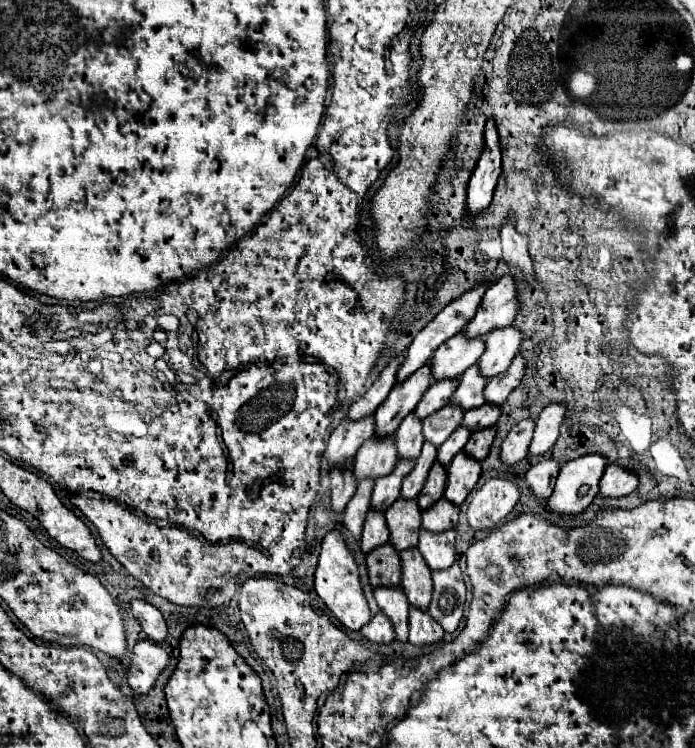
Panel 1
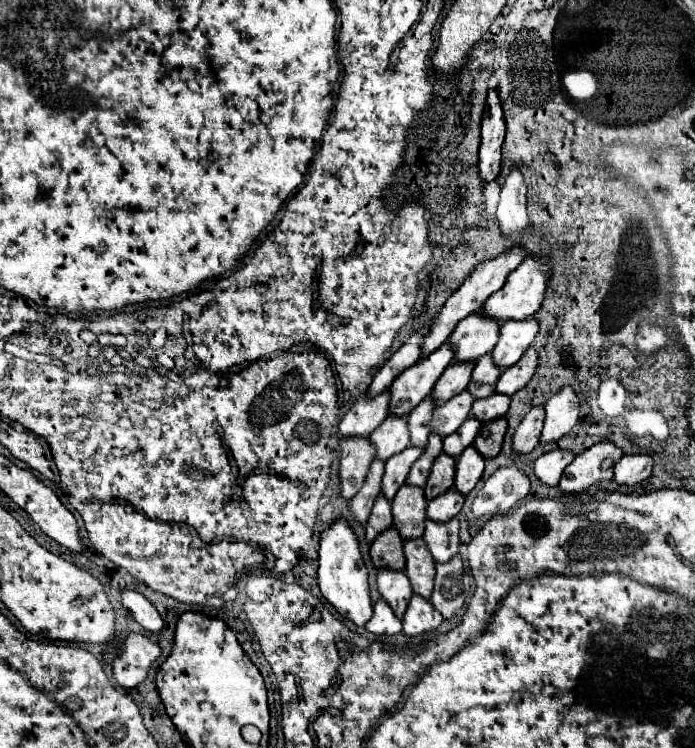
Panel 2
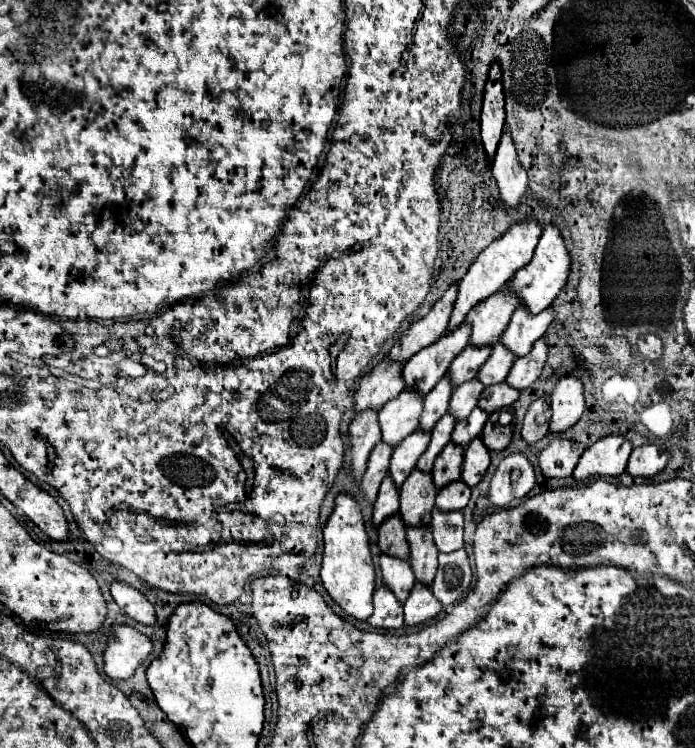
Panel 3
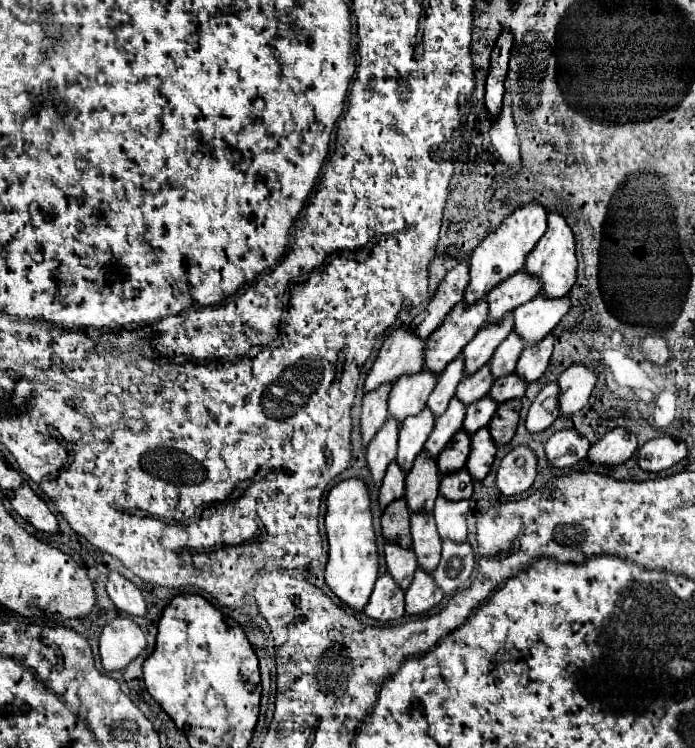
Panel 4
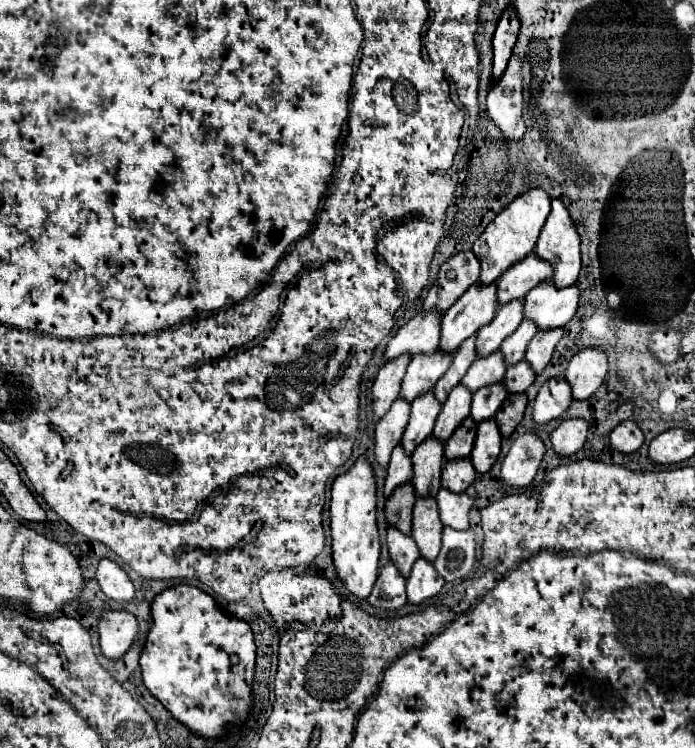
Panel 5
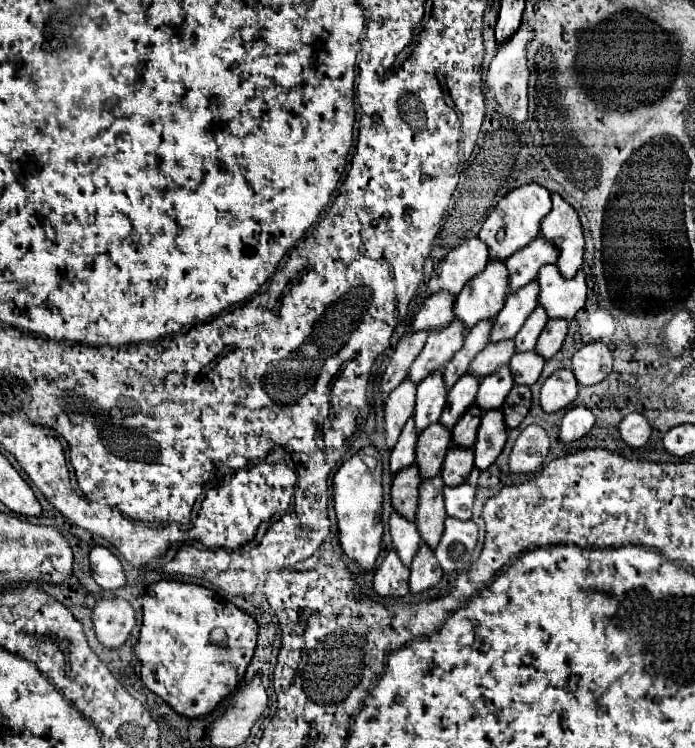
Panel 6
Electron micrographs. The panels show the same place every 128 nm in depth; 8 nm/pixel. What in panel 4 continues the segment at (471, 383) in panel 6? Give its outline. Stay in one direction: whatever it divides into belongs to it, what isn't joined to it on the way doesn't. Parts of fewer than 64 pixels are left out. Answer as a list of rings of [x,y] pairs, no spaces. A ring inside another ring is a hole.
[[[452,398],[444,416],[436,418],[434,430],[432,430],[430,438],[424,444],[424,452],[428,452],[432,458],[436,458],[444,450],[444,446],[452,440],[452,436],[462,428],[464,416],[466,416],[464,404],[460,404],[460,400]]]

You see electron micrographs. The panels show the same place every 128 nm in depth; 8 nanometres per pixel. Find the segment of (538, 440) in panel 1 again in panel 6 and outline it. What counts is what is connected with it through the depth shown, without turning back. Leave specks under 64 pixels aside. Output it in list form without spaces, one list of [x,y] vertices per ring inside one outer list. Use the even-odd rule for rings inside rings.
[[[604,342],[584,344],[572,356],[572,372],[580,386],[594,386],[612,372],[612,354]]]

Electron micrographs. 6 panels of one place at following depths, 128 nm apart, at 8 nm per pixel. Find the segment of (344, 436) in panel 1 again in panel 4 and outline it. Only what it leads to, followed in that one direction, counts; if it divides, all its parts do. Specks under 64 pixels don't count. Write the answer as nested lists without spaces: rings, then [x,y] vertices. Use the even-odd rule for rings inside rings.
[[[408,328],[394,330],[382,344],[376,362],[372,364],[364,382],[364,392],[372,392],[384,384],[394,384],[404,374],[420,372],[420,352],[424,352],[424,340],[414,336]]]

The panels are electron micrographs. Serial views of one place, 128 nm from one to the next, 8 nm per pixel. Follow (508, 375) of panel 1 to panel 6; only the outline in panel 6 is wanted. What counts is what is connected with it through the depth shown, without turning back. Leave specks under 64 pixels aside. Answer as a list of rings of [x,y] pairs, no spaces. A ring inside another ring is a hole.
[[[548,320],[542,334],[538,336],[534,352],[544,356],[544,360],[550,360],[560,350],[566,332],[568,332],[568,320]]]

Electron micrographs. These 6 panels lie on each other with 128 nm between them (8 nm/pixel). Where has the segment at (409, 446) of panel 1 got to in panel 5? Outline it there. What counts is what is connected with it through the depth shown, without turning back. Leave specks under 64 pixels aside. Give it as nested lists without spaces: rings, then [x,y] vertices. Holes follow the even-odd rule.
[[[474,336],[468,338],[468,340],[456,350],[454,360],[452,360],[448,372],[436,382],[436,386],[434,386],[432,392],[434,392],[434,396],[436,396],[436,400],[438,400],[440,404],[446,402],[450,390],[460,384],[462,376],[466,374],[466,370],[468,370],[470,364],[474,362],[474,358],[476,358],[476,344],[474,344],[474,340],[476,340]]]

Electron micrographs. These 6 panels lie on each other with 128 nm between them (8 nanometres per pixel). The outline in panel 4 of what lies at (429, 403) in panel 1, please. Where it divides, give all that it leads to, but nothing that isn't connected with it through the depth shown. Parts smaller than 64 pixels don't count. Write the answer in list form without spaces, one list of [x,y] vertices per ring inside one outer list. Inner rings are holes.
[[[512,316],[504,324],[486,324],[464,348],[464,374],[472,376],[492,358],[498,344],[512,332]]]

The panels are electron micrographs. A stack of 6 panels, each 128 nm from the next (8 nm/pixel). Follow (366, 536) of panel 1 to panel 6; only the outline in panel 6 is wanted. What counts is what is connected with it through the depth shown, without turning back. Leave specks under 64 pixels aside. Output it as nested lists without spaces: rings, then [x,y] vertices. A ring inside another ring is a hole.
[[[408,420],[406,428],[402,430],[392,454],[390,454],[390,472],[392,476],[396,476],[402,468],[408,468],[410,464],[414,464],[414,450],[416,450],[416,432],[414,432],[414,424],[412,420]]]

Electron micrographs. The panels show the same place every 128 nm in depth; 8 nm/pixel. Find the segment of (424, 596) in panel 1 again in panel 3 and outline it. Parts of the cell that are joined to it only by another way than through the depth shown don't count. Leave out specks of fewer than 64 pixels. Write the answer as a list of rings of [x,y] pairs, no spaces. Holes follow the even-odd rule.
[[[408,528],[406,538],[410,544],[410,566],[418,582],[432,586],[438,568],[438,550],[432,540],[430,528]]]

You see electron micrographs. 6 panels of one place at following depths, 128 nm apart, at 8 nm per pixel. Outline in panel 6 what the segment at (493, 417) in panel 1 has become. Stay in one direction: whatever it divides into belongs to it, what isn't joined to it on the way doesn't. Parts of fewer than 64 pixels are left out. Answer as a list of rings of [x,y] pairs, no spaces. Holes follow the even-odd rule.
[[[534,352],[514,354],[508,366],[510,366],[510,370],[512,370],[512,376],[514,376],[514,382],[516,382],[516,384],[532,386],[532,384],[538,380],[540,372],[542,372],[544,358],[542,358],[542,356],[536,356]]]

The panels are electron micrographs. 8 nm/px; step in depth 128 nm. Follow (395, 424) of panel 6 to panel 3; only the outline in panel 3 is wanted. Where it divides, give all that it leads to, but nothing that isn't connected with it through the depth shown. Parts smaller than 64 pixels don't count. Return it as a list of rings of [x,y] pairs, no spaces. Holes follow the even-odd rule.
[[[380,442],[370,458],[368,458],[368,468],[366,468],[366,474],[362,478],[362,494],[366,498],[366,502],[372,506],[376,502],[376,496],[378,496],[378,488],[380,488],[380,482],[388,476],[388,460],[392,456],[392,448],[388,448],[388,444]]]

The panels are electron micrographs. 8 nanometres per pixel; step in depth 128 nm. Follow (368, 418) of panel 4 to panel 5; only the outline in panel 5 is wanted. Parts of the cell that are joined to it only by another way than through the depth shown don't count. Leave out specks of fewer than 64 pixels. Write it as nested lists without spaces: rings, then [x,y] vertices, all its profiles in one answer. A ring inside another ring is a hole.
[[[392,360],[392,364],[384,364],[372,386],[372,412],[378,422],[392,406],[392,402],[400,394],[400,384],[406,374],[406,366],[410,360]]]

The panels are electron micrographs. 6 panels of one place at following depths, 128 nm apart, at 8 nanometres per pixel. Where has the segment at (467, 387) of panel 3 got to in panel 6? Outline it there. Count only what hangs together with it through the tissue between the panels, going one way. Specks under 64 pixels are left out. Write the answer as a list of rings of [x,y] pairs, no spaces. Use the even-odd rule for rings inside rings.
[[[504,340],[500,344],[488,344],[470,364],[470,374],[476,378],[486,378],[498,372],[514,354],[514,340]]]

